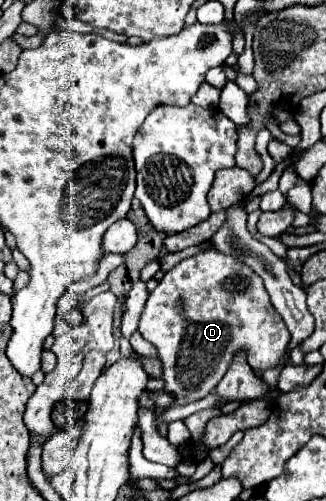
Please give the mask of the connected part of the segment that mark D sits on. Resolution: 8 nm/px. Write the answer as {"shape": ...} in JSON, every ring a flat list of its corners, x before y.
{"shape":[[215,250,199,252,191,258,181,260,175,268,165,272,159,286,149,294,149,300,141,312,141,320,137,326,139,334,151,342,157,350,157,358,163,364,161,380,165,382,163,392,175,398,175,404,189,404,205,398,215,390,219,380,225,376,233,356,243,352,247,356,247,364,253,372,267,372,279,364,289,364,289,340,291,334,275,312,261,278,241,264,241,260,233,256,225,256]]}

